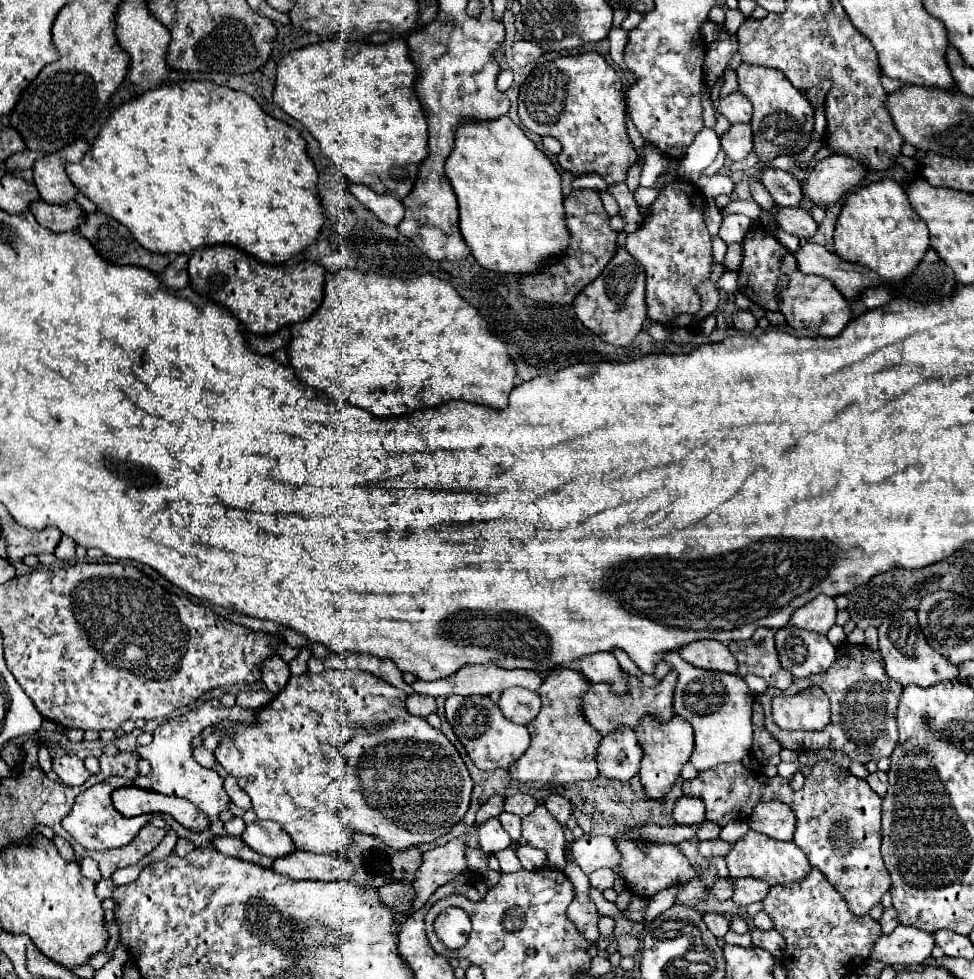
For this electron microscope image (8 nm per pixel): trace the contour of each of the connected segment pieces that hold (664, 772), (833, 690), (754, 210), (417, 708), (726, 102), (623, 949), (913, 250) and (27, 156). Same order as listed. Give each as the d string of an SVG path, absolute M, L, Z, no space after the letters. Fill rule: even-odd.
M645 716L645 720L641 720L641 728L637 728L637 740L645 752L645 756L641 760L641 770L639 770L643 790L645 790L647 798L653 798L653 800L665 798L671 792L671 788L675 786L675 782L679 780L683 766L689 762L689 756L691 756L693 744L695 744L693 728L689 722L681 720L679 716L673 716L665 724L657 724L657 720L649 720L649 716Z
M843 644L837 648L835 664L823 674L819 688L831 700L831 722L821 732L805 732L793 730L785 732L787 742L783 748L795 752L815 752L815 750L841 750L851 760L867 764L869 760L879 760L883 756L891 756L899 742L899 732L895 724L897 704L903 692L903 686L889 680L881 652L873 652L863 644Z
M747 200L747 202L731 202L727 208L723 208L723 214L741 213L748 216L751 220L758 220L761 214L761 206L755 200Z
M409 694L405 700L407 712L413 716L429 716L433 712L437 712L437 704L433 696L425 696L425 694Z
M731 92L729 96L725 96L719 104L719 110L729 118L731 124L749 122L753 116L753 106L749 104L749 98L741 92Z
M623 936L619 940L619 952L621 952L621 956L635 956L637 950L639 950L639 938L637 936Z
M883 176L877 182L861 186L851 192L841 208L835 226L835 252L849 262L861 264L877 272L883 280L879 288L869 288L863 294L863 304L867 310L885 306L895 294L895 286L913 272L929 248L927 224L913 210L905 188L891 176Z
M25 150L25 152L17 152L13 156L9 156L9 160L5 162L7 166L7 172L13 172L13 170L25 170L25 168L31 168L33 162L37 158L41 158L43 152L33 152L33 150Z

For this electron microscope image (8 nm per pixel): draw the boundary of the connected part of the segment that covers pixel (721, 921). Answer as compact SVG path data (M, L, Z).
M705 914L703 920L717 938L723 938L729 932L729 920L723 914Z

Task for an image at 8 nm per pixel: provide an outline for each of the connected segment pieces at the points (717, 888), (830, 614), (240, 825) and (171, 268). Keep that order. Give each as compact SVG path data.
M719 878L713 888L711 888L711 894L717 896L719 900L729 900L733 896L733 880L727 880L727 878Z
M819 594L817 598L813 598L805 606L801 606L791 616L789 624L797 626L797 628L803 628L803 630L817 632L817 634L825 634L835 624L835 616L837 616L835 600L825 596L825 594Z
M233 818L233 820L225 822L225 834L229 834L229 836L239 838L243 834L243 830L245 830L245 822L241 818Z
M179 254L179 256L159 274L159 280L161 280L167 288L185 288L185 286L189 284L187 262L189 262L189 256L187 256L187 254Z

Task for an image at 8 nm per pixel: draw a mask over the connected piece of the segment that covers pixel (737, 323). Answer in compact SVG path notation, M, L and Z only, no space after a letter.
M737 310L733 314L733 328L739 332L753 332L757 328L757 320L749 310Z

